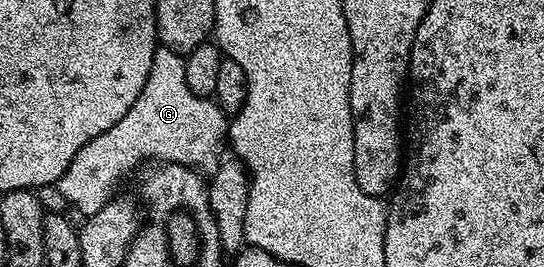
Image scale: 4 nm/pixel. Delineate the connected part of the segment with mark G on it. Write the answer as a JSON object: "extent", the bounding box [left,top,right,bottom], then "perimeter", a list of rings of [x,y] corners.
{"extent":[56,46,228,217],"perimeter":[[[159,46],[154,52],[148,81],[144,81],[144,89],[140,89],[140,97],[136,97],[132,109],[128,109],[128,113],[124,113],[124,117],[120,117],[120,121],[112,125],[112,129],[104,129],[100,137],[92,137],[92,141],[88,141],[88,145],[84,145],[84,149],[80,149],[76,157],[72,157],[72,165],[58,178],[56,190],[82,214],[82,217],[89,217],[104,209],[104,205],[109,203],[117,192],[114,190],[117,189],[118,182],[129,171],[136,170],[138,166],[141,168],[147,161],[157,161],[159,164],[179,163],[194,168],[203,176],[213,175],[224,155],[222,143],[224,147],[228,139],[228,116],[213,98],[205,99],[194,95],[192,89],[188,89],[188,77],[184,77],[185,64],[185,58],[181,54]]]}

